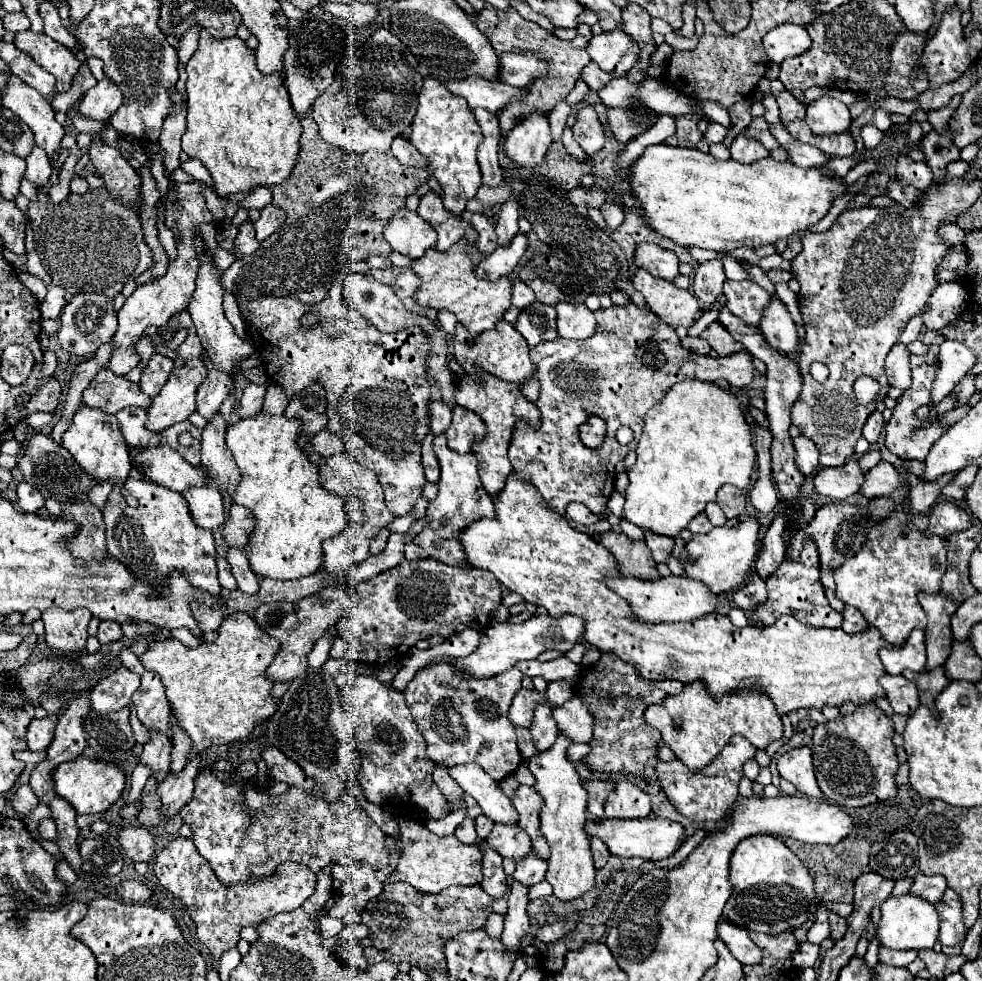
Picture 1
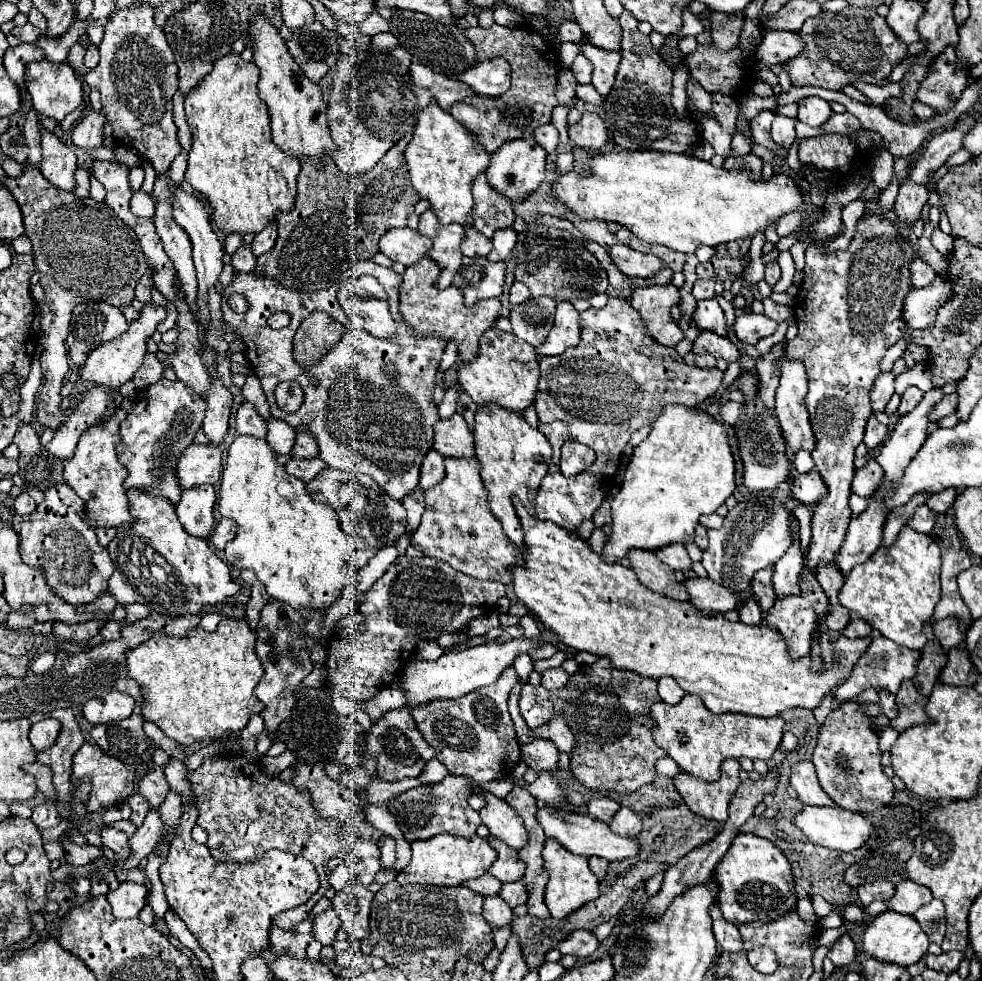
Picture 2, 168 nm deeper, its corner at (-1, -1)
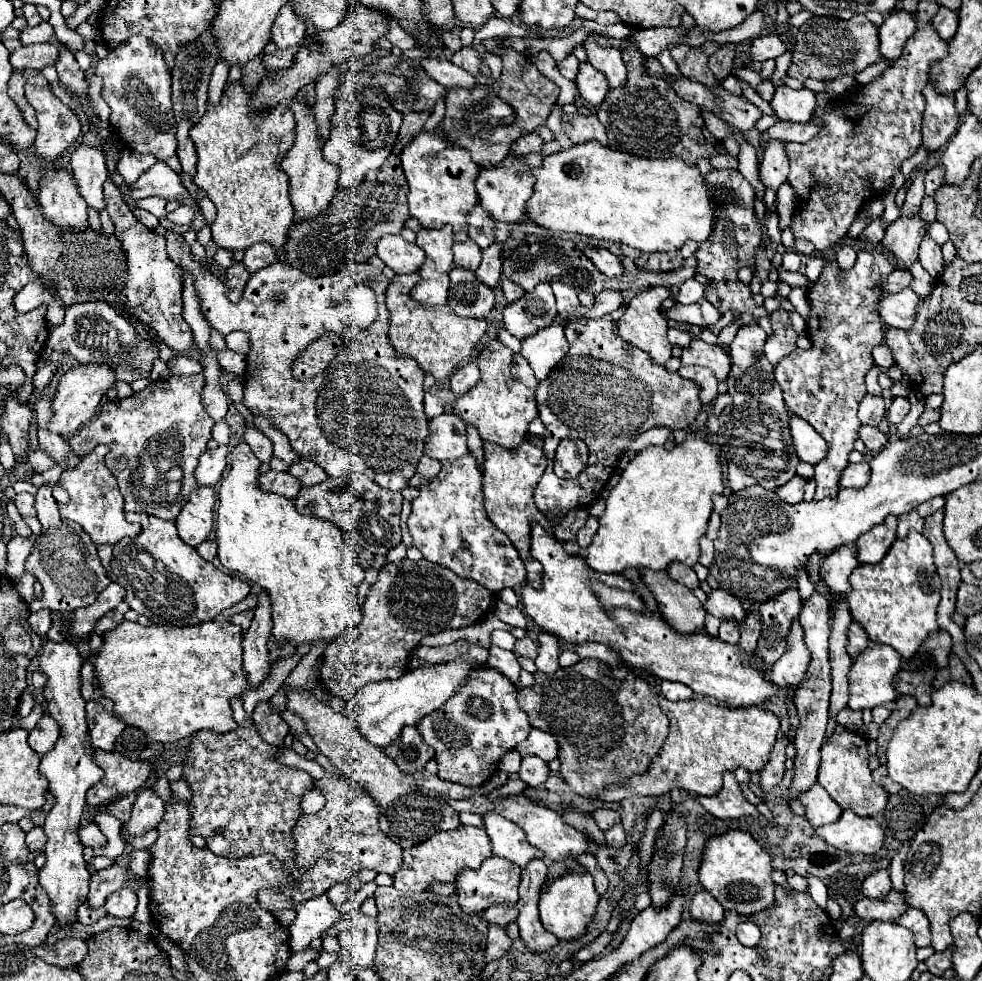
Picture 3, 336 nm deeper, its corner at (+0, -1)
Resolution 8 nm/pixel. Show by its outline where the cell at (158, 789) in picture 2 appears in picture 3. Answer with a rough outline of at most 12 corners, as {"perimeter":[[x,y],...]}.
{"perimeter":[[153,787],[143,789],[125,829],[143,835],[157,829],[165,801]]}

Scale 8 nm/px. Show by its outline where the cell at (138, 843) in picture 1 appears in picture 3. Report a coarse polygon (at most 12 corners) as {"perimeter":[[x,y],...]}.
{"perimeter":[[95,823],[79,829],[81,843],[97,849],[107,845]]}

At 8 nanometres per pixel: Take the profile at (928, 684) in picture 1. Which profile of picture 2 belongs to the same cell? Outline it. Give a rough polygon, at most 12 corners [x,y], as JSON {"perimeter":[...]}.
{"perimeter":[[904,681],[898,695],[898,733],[928,721],[926,697],[914,699],[914,683]]}

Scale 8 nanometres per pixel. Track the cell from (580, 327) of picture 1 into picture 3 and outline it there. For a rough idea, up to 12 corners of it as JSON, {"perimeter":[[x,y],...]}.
{"perimeter":[[563,323],[523,341],[521,355],[541,381],[567,355]]}

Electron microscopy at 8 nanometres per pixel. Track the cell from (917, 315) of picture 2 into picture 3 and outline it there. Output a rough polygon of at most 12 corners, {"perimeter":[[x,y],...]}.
{"perimeter":[[907,287],[883,295],[885,325],[911,331],[921,297]]}

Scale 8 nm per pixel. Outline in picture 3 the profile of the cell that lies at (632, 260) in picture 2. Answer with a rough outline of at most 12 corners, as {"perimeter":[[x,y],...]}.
{"perimeter":[[583,249],[607,277],[625,275],[619,257],[607,249]]}

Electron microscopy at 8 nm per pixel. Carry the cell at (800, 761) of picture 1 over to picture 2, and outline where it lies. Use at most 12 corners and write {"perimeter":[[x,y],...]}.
{"perimeter":[[814,763],[792,767],[790,785],[804,805],[834,805],[818,783]]}

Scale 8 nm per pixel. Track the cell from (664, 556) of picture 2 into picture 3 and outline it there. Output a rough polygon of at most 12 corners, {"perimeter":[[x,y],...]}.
{"perimeter":[[671,563],[671,579],[687,585],[699,587],[699,579],[691,567],[683,563]]}

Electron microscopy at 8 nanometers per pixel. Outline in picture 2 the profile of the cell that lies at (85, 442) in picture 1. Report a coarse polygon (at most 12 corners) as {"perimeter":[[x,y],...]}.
{"perimeter":[[125,397],[110,421],[88,427],[64,463],[92,527],[132,523],[116,457]]}

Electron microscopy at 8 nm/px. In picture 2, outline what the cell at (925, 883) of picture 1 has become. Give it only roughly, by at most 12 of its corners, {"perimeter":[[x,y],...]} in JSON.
{"perimeter":[[912,881],[896,883],[890,911],[914,915],[932,901],[928,887]]}

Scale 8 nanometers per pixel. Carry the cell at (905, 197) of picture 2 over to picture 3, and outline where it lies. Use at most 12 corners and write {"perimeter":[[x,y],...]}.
{"perimeter":[[899,217],[887,227],[883,245],[909,269],[927,225]]}

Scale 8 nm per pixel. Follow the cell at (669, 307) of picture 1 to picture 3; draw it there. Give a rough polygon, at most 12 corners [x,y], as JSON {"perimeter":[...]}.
{"perimeter":[[667,287],[637,293],[617,333],[659,365],[671,359],[661,301]]}

